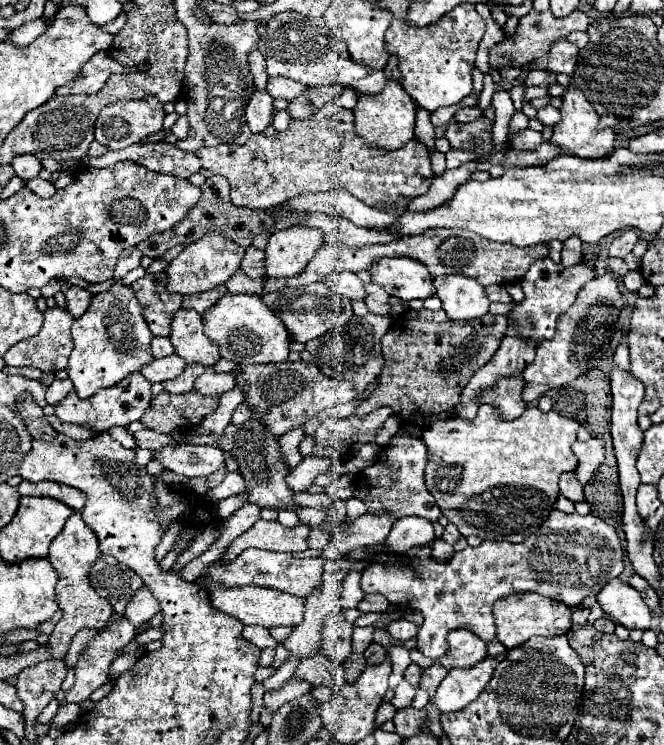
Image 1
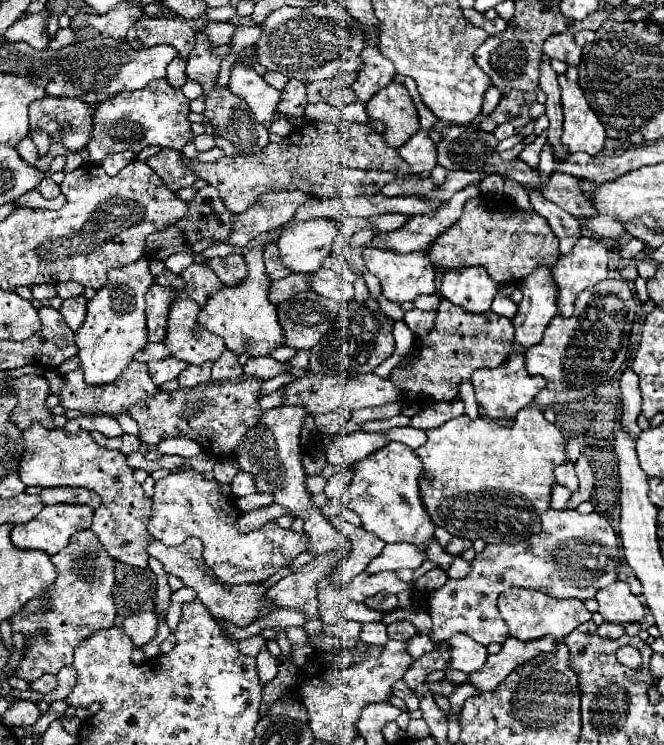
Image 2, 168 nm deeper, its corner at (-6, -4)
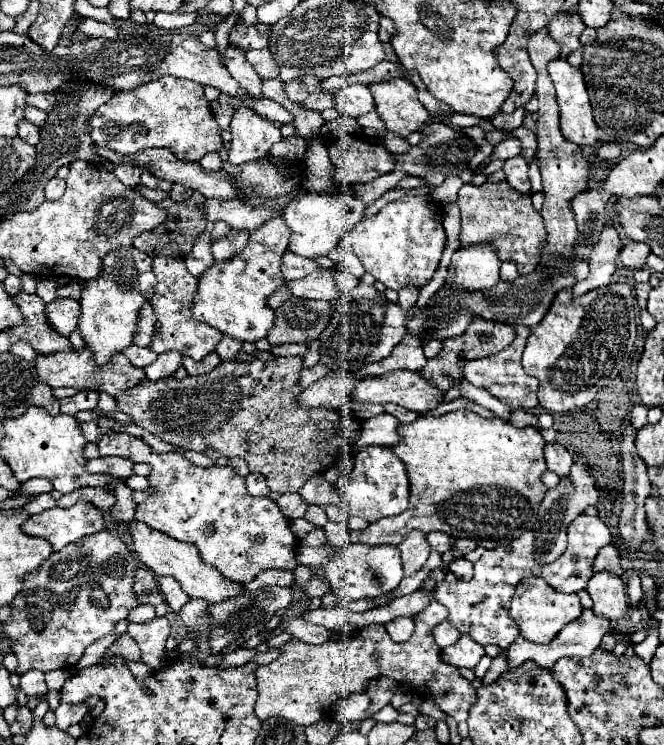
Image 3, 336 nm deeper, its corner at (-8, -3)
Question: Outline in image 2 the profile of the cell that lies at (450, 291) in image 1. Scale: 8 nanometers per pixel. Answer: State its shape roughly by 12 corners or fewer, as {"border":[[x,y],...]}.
{"border":[[484,268],[448,270],[440,294],[466,312],[488,312],[498,286]]}

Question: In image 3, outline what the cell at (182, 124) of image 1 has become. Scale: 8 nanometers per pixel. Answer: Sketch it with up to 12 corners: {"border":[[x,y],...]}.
{"border":[[208,153],[200,161],[206,171],[220,171],[222,159],[218,153]]}

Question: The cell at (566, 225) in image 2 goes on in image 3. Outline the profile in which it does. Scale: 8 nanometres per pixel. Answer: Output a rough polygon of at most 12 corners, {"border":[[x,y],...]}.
{"border":[[522,155],[504,161],[506,181],[530,193],[528,163]]}

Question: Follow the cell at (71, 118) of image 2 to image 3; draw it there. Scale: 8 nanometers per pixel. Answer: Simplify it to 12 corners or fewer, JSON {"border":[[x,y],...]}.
{"border":[[52,93],[26,95],[26,103],[42,111],[52,111]]}

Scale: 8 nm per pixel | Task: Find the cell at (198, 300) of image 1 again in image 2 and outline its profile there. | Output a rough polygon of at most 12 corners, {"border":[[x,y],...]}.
{"border":[[190,264],[180,272],[184,292],[198,306],[222,290],[206,264]]}

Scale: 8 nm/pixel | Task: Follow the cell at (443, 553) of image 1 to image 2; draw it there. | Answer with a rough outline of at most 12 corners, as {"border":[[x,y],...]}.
{"border":[[454,556],[448,578],[462,578],[470,572],[470,562]]}

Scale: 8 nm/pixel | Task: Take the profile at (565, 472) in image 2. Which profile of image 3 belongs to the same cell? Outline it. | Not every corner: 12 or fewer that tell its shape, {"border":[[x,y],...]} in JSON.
{"border":[[558,441],[546,443],[544,459],[556,475],[568,475],[572,455]]}

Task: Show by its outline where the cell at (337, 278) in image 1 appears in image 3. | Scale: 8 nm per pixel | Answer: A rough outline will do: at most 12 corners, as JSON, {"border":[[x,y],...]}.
{"border":[[332,269],[286,281],[294,297],[332,301],[340,293]]}

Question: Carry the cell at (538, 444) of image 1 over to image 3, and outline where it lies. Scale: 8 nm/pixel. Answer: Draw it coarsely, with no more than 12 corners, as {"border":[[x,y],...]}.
{"border":[[472,411],[398,425],[410,505],[352,543],[442,531],[496,549],[534,527],[534,427]]}

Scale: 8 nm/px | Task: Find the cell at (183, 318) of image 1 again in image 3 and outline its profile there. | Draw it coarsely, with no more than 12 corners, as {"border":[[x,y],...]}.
{"border":[[154,257],[154,353],[192,359],[222,333],[192,317],[198,279],[180,257]]}

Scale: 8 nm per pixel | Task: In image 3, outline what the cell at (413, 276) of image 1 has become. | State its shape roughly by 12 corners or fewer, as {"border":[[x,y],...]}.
{"border":[[428,195],[390,201],[348,231],[366,273],[424,287],[446,245]]}

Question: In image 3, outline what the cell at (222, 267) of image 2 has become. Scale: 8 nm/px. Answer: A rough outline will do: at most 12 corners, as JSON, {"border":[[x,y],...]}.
{"border":[[228,231],[212,243],[214,261],[232,259],[248,243],[248,231]]}

